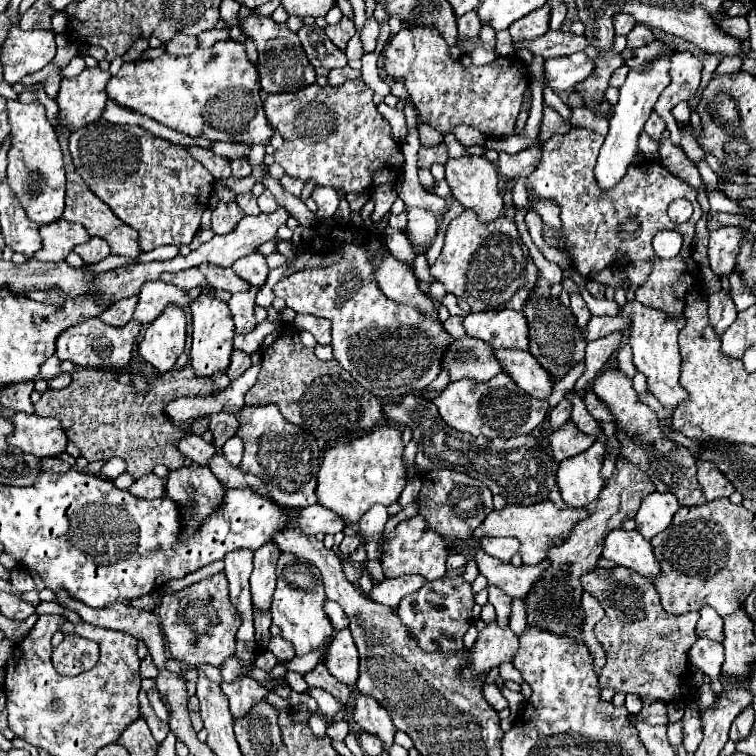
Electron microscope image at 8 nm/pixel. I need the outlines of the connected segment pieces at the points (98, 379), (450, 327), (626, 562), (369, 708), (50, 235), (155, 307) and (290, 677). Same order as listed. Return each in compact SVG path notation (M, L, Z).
M187 365L185 369L171 369L169 373L151 379L151 391L141 397L133 393L133 385L127 373L97 371L93 367L77 367L73 371L73 381L65 389L47 389L35 403L37 415L55 417L61 421L69 441L73 441L87 461L121 457L127 463L127 473L135 479L153 471L155 465L165 465L169 469L183 467L183 457L173 449L173 441L183 437L185 431L173 427L171 419L165 415L165 405L179 397L213 395L229 385L225 373L215 377L197 377Z
M449 317L449 319L443 323L443 327L445 327L445 331L451 333L455 339L467 337L465 327L463 327L463 319L461 319L461 317Z
M617 529L609 533L609 537L605 537L603 557L649 579L661 575L659 561L653 555L653 547L641 537L639 531Z
M359 693L353 699L353 721L363 731L377 735L385 743L385 751L389 751L395 737L395 725L385 707L381 707L373 697Z
M63 219L55 221L53 225L43 225L39 233L43 239L43 249L37 253L37 261L63 261L73 247L91 239L81 225Z
M163 281L145 283L141 287L141 293L139 293L135 319L141 321L143 325L147 325L147 323L155 321L165 311L167 305L177 305L177 307L185 309L203 291L205 291L205 287L183 291L183 289L177 289L175 285L165 285Z
M289 670L287 672L287 675L285 676L285 681L295 692L303 693L305 690L308 689L308 685L305 682L304 677L295 671Z

